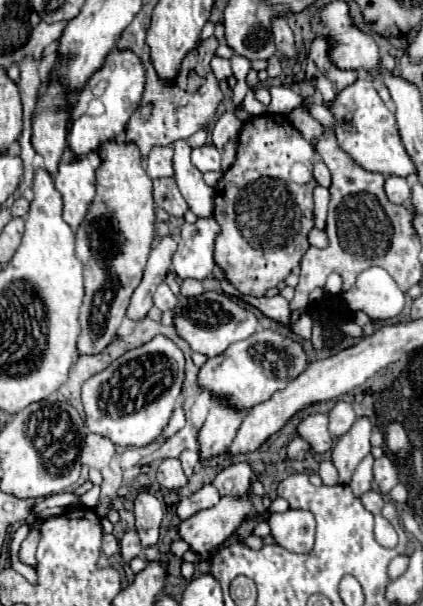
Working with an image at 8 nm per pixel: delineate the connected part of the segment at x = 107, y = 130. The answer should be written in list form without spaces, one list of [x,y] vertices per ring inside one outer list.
[[[113,49],[105,57],[101,69],[97,69],[79,91],[77,103],[71,109],[71,123],[67,143],[77,157],[95,151],[101,143],[111,141],[121,133],[129,117],[137,111],[145,89],[145,67],[131,49]]]

